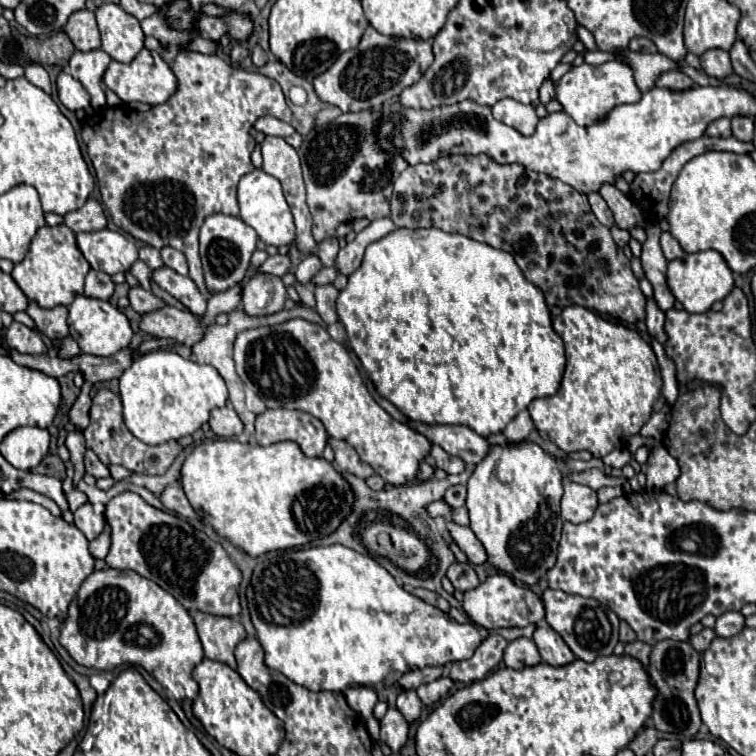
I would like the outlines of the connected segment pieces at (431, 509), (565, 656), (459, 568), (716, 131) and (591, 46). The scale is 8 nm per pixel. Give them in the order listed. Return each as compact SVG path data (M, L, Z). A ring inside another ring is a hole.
M432 501L432 503L428 505L428 515L430 515L430 517L438 517L438 515L450 517L450 507L446 505L446 501Z
M538 625L532 635L532 641L542 655L542 661L550 665L568 665L576 659L564 639L550 625Z
M452 563L446 577L462 593L478 587L478 577L476 577L476 571L470 563Z
M720 117L716 121L712 121L706 129L706 135L710 137L730 137L730 119L728 117Z
M577 25L576 34L578 39L583 42L586 50L595 51L598 49L592 33L590 33L590 31L588 31L585 27Z

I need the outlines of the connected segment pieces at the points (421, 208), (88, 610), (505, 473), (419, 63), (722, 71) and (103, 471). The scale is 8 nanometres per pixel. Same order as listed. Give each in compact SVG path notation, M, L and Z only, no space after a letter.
M454 155L428 165L420 163L400 173L394 183L390 207L396 227L438 227L446 233L460 233L476 241L486 241L488 245L510 253L526 279L532 279L532 283L544 293L548 307L582 305L586 309L596 309L598 313L612 315L624 323L636 323L644 319L646 297L642 295L638 279L630 269L630 259L614 243L610 229L594 217L586 195L544 173L528 171L516 163L498 165L486 155Z
M102 569L94 571L76 593L76 599L70 603L70 613L64 621L60 633L60 645L72 655L72 659L84 667L98 671L112 671L120 665L140 665L144 667L164 689L170 699L194 699L198 695L198 683L192 679L194 667L204 659L200 637L190 613L160 585L140 577L136 571L118 571Z
M532 441L492 445L468 483L470 529L488 551L488 561L520 585L534 585L556 563L562 531L560 461Z
M368 27L358 47L344 51L336 63L312 83L318 97L330 105L340 107L344 113L360 113L382 107L388 99L400 95L406 87L420 81L432 65L432 39L402 39L386 37L374 27Z
M710 49L704 55L700 55L700 67L702 67L702 73L714 79L724 79L734 73L730 55L728 51L722 51L722 49Z
M90 449L84 455L84 465L86 465L86 473L94 475L96 479L100 477L110 477L110 469L96 457L96 453L92 453Z

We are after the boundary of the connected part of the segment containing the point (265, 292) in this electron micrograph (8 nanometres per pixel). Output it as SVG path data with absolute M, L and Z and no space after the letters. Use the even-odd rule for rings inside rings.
M256 275L248 281L242 293L242 309L250 317L272 315L284 309L286 287L280 277Z

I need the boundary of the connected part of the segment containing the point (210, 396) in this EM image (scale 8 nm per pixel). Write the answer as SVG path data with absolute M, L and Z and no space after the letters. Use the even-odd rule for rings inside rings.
M152 351L138 357L130 369L126 369L120 377L120 397L124 403L124 423L132 431L134 437L148 445L160 445L170 439L180 439L184 435L192 435L208 421L208 413L214 407L224 407L228 399L228 389L220 373L216 373L210 365L200 365L190 359L180 357L172 351Z

